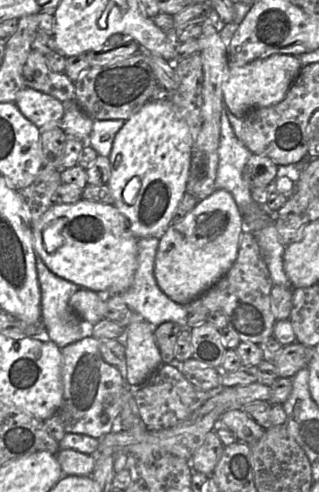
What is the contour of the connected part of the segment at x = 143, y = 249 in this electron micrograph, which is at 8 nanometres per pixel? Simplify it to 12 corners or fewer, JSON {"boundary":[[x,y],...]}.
{"boundary":[[159,238],[137,239],[137,267],[118,295],[154,326],[187,326],[185,305],[162,292],[154,277]]}

